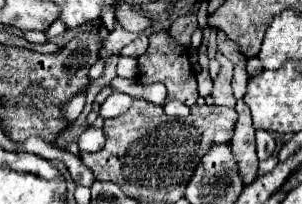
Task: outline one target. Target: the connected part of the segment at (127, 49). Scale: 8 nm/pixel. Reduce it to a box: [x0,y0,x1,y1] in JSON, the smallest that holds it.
[120,34,148,58]

